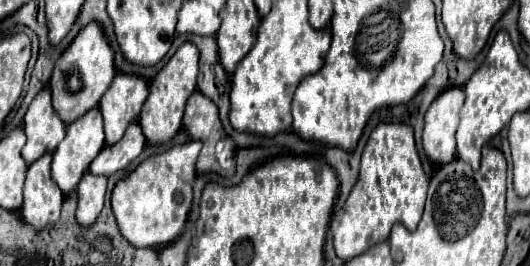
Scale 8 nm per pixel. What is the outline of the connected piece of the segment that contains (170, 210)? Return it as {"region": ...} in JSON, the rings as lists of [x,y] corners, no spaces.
{"region":[[[200,140],[172,146],[162,154],[146,158],[134,172],[122,178],[112,192],[112,210],[122,236],[136,248],[160,248],[172,242],[184,228],[192,204],[192,184],[196,178],[194,162],[202,150]]]}

